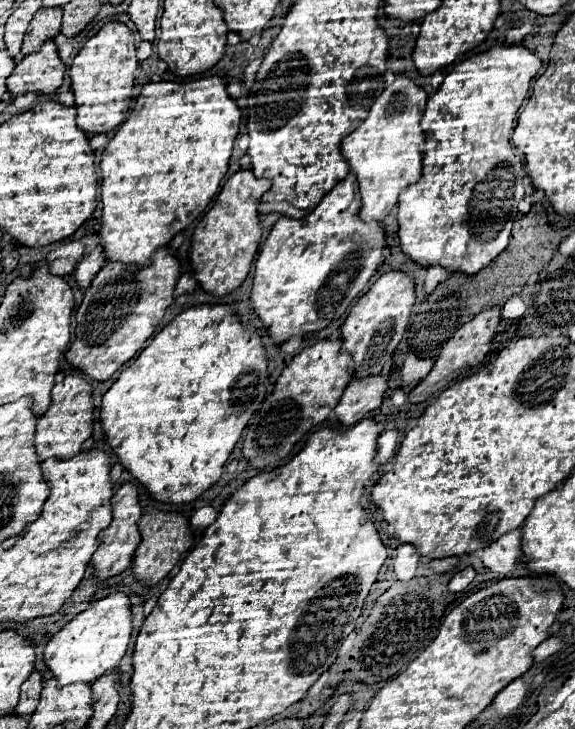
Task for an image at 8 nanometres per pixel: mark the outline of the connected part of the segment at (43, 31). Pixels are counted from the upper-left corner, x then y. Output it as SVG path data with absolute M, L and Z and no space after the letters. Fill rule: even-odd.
M41 8L37 12L37 16L33 16L31 24L29 24L29 32L25 34L23 40L23 50L21 56L33 54L37 52L47 40L55 38L61 30L61 10L59 8Z

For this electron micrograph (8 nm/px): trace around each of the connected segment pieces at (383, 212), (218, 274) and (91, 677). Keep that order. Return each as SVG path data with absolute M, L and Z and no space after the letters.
M401 74L375 100L369 116L361 122L361 126L343 138L341 154L359 182L359 218L363 222L381 222L397 204L399 194L421 178L421 146L425 144L421 118L425 112L425 104L427 92L415 86L405 74Z
M239 170L233 174L215 198L215 204L207 210L197 224L193 242L189 248L189 262L201 288L215 296L227 296L243 284L247 278L257 248L261 244L259 224L259 200L271 188L269 180L257 180L251 170Z
M123 592L109 594L103 600L93 602L85 612L77 614L57 634L53 634L43 650L43 662L57 680L57 688L75 682L93 684L103 674L117 668L127 652L131 636L131 608L129 598Z

